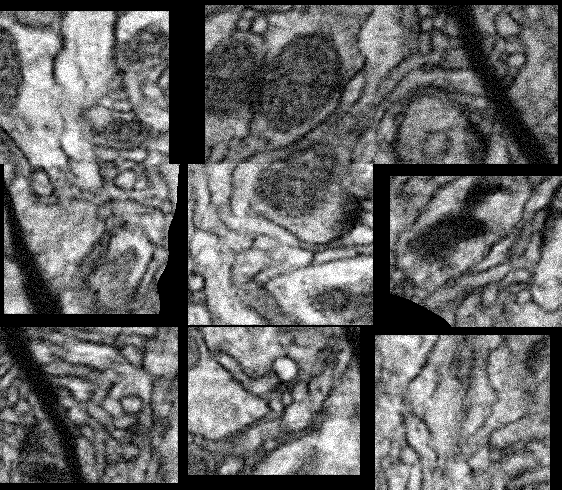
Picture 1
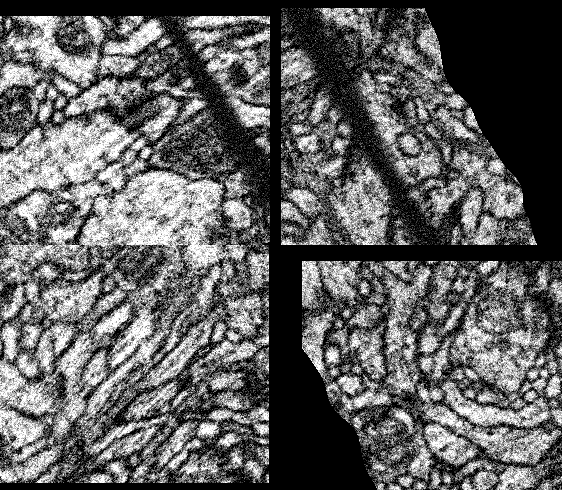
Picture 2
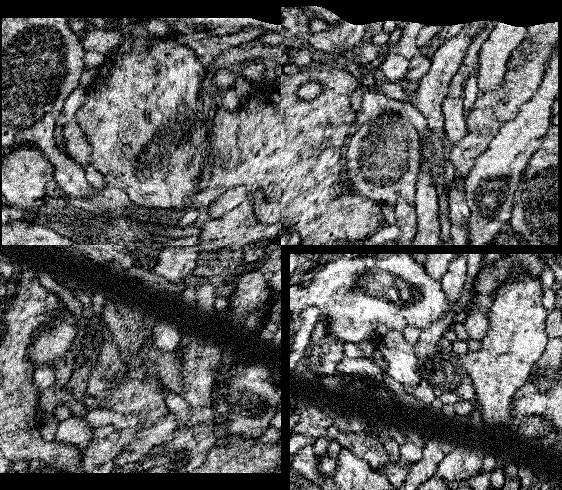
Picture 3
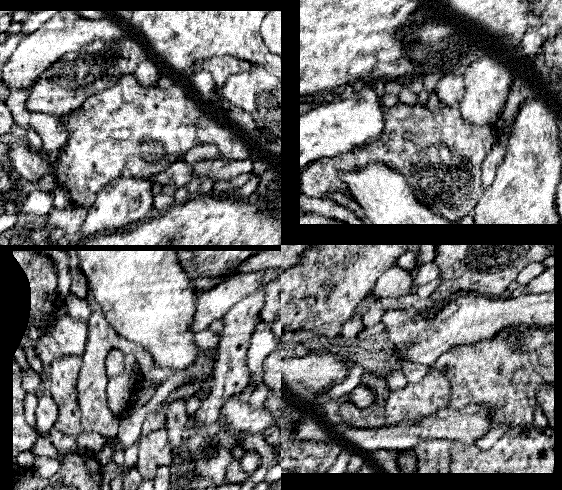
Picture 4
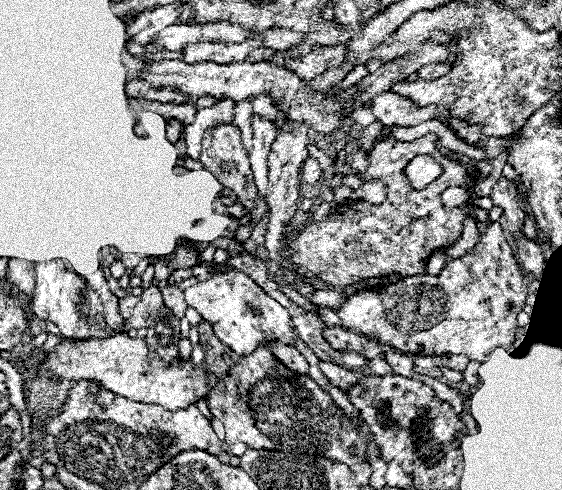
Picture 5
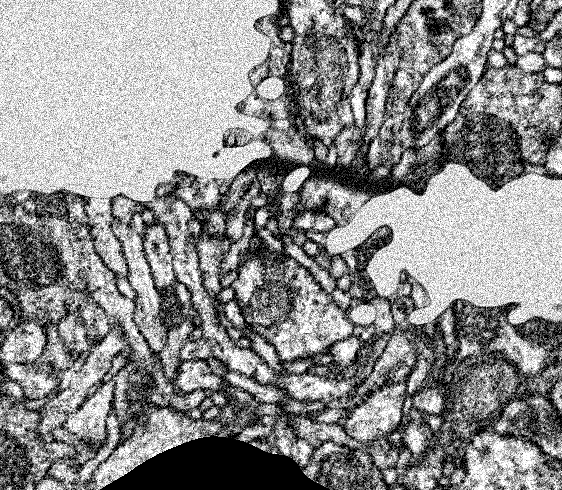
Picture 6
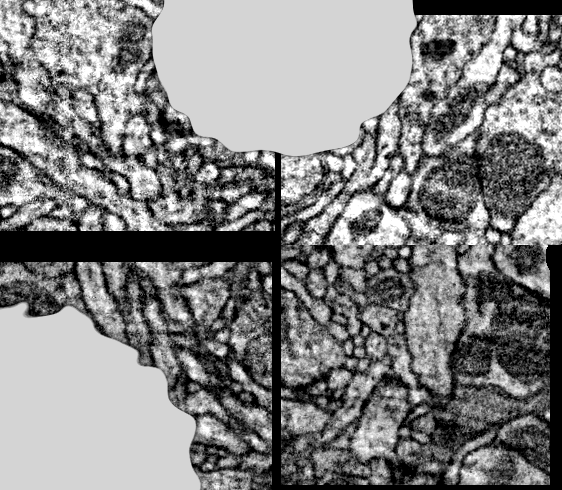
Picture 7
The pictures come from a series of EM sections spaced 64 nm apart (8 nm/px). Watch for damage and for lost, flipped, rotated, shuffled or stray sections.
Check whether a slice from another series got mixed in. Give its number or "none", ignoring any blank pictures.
4

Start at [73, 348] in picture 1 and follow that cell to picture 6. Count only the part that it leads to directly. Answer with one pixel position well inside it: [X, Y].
[191, 376]

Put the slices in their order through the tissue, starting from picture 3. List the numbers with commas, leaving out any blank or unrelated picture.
3, 2, 6, 7, 5, 1

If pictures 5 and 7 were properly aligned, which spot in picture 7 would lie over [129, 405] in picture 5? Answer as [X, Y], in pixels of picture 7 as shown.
[472, 322]

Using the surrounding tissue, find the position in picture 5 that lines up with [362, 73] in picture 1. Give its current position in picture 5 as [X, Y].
[277, 351]

